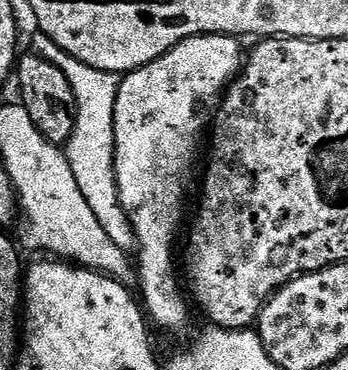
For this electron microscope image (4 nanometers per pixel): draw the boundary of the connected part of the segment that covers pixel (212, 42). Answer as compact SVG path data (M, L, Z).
M204 33L202 37L186 37L180 45L174 45L172 49L165 55L161 55L153 63L126 74L119 83L117 103L113 111L113 123L115 124L115 182L121 199L121 207L135 232L137 254L139 253L139 261L137 257L137 286L139 285L143 291L143 297L141 293L141 305L145 310L146 316L154 324L156 321L163 329L183 329L187 325L187 320L191 317L190 311L187 310L188 298L186 296L183 298L179 294L179 281L175 278L175 240L178 239L179 228L183 225L183 212L187 209L187 181L191 181L195 177L195 160L199 157L199 144L202 141L204 144L205 134L212 124L213 114L218 110L222 102L223 94L227 92L228 85L239 76L245 64L245 49L242 49L235 41L238 40L234 36L222 33Z

